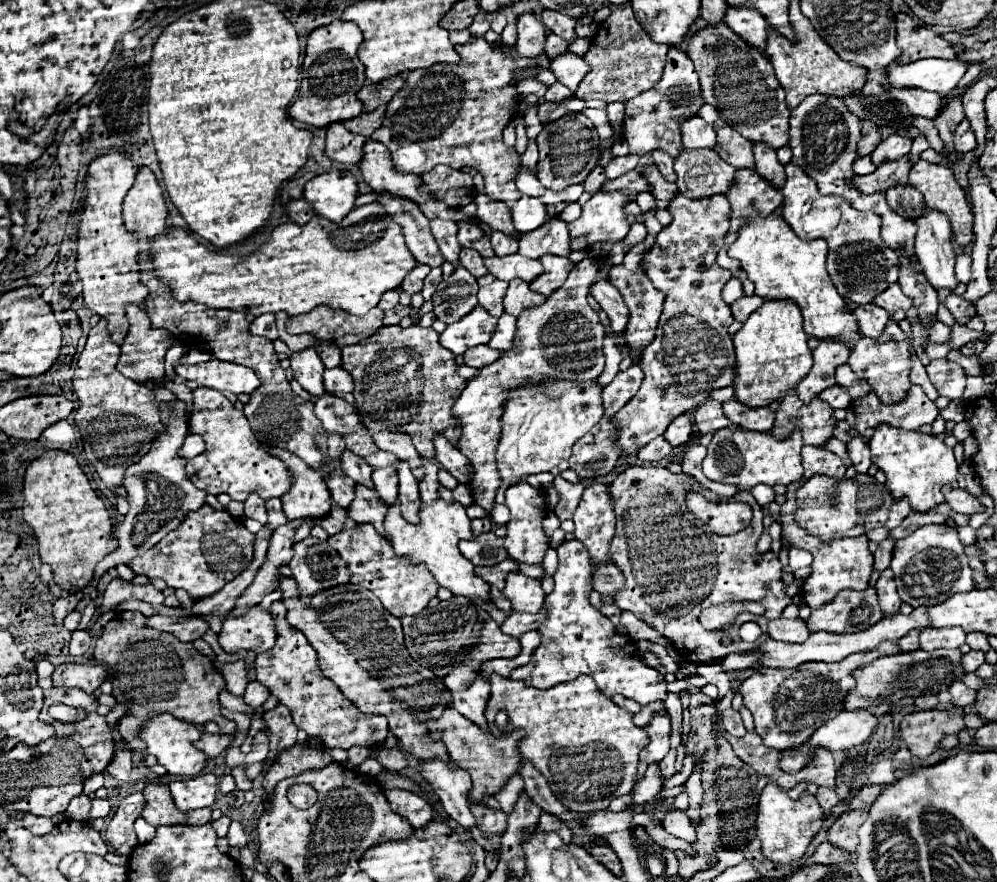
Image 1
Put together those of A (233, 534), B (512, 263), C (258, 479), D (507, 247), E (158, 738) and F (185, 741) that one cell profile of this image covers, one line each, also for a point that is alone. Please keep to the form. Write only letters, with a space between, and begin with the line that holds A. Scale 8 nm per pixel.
A
B
C
D
E F

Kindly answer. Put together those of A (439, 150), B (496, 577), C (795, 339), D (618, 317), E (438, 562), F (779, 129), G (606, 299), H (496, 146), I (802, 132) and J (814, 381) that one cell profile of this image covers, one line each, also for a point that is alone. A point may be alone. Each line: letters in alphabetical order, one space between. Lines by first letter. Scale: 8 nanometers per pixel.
A H
B
C
D G
E
F
I
J

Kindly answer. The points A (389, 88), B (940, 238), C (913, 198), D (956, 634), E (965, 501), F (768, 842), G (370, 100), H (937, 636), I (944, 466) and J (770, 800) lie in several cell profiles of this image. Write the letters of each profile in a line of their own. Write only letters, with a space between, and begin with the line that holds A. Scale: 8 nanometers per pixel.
A G
B
C
D H
E
F J
I

